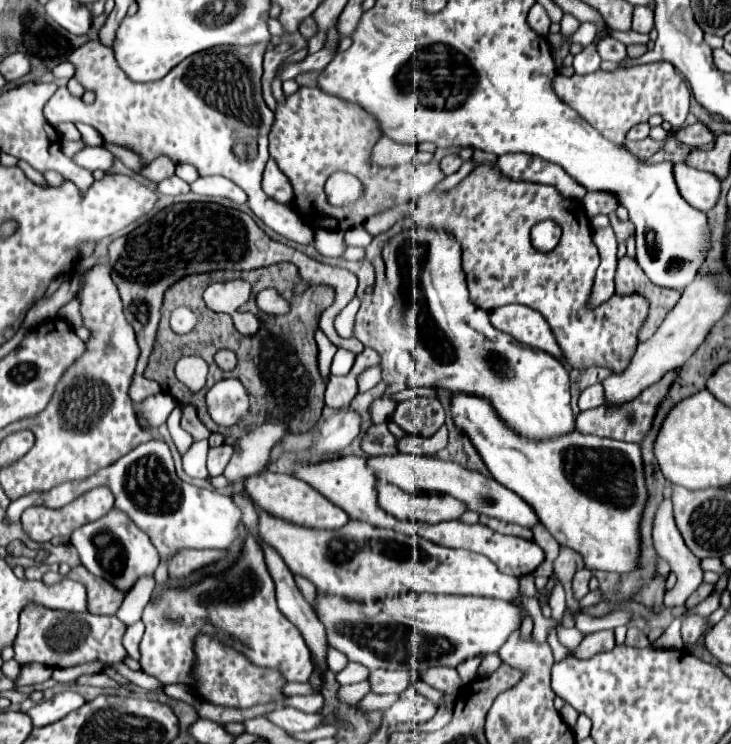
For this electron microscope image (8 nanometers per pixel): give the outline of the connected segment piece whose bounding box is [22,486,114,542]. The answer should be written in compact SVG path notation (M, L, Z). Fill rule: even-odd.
M96 486L88 492L84 492L82 496L78 496L76 500L72 500L72 504L66 504L64 508L52 510L52 508L44 508L44 506L32 506L26 508L22 514L22 526L26 530L26 534L38 542L46 542L54 536L70 536L70 532L82 524L92 522L104 516L110 508L114 506L114 496L108 490L108 486Z

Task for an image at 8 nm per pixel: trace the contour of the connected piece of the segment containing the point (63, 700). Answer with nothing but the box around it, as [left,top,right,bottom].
[28,690,86,728]

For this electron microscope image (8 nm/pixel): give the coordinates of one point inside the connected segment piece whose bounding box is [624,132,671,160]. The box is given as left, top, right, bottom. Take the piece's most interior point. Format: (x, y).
(643, 149)

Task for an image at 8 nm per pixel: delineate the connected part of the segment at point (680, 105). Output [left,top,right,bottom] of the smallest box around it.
[552,62,690,144]

